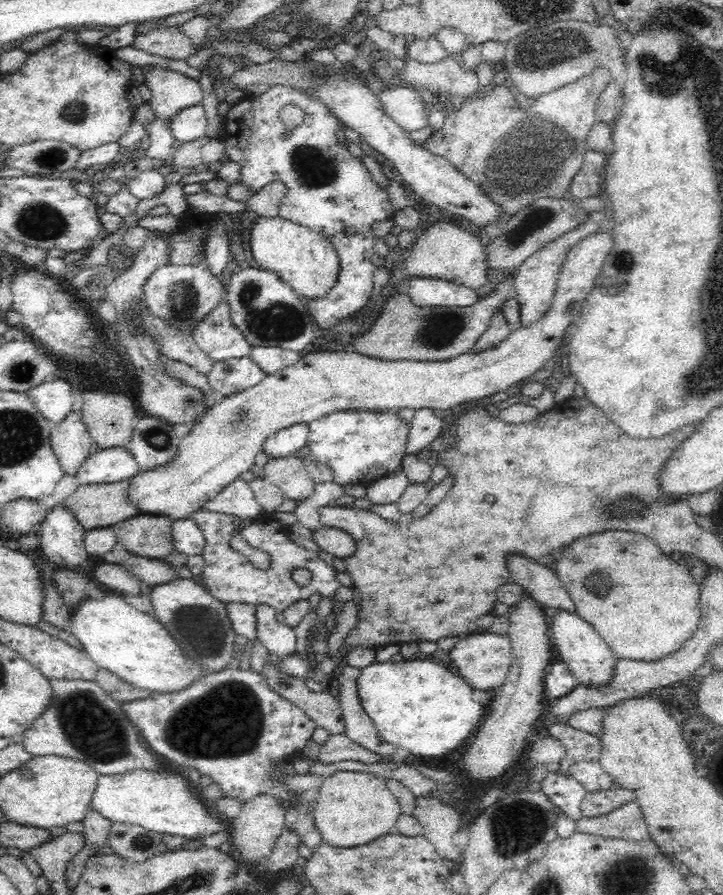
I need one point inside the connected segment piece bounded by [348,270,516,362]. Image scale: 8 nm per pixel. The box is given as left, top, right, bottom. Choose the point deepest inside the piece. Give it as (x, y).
(403, 332)

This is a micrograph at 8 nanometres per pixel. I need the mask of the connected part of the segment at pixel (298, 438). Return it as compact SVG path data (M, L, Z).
M308 423L291 424L288 428L268 436L262 449L273 457L294 455L299 448L307 444L308 435Z

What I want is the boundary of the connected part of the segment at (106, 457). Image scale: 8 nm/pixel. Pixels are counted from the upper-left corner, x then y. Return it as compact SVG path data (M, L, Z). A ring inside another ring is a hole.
M125 445L95 448L88 460L80 466L77 480L82 485L130 480L138 475L136 457Z

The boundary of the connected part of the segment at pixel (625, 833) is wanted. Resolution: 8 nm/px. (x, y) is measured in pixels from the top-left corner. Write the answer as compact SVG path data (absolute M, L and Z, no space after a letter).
M636 800L620 806L618 810L602 816L602 818L580 817L579 820L576 820L576 830L608 838L638 842L651 840L648 825Z

